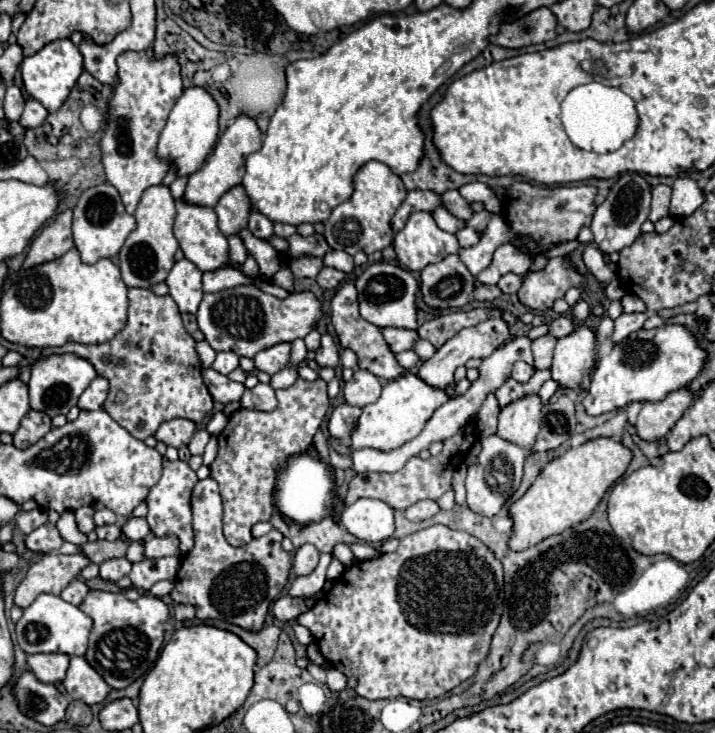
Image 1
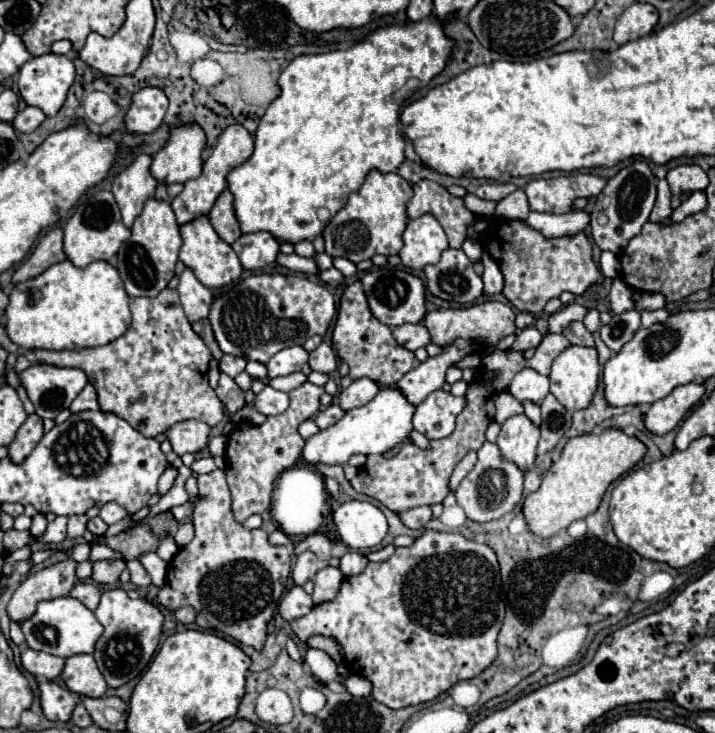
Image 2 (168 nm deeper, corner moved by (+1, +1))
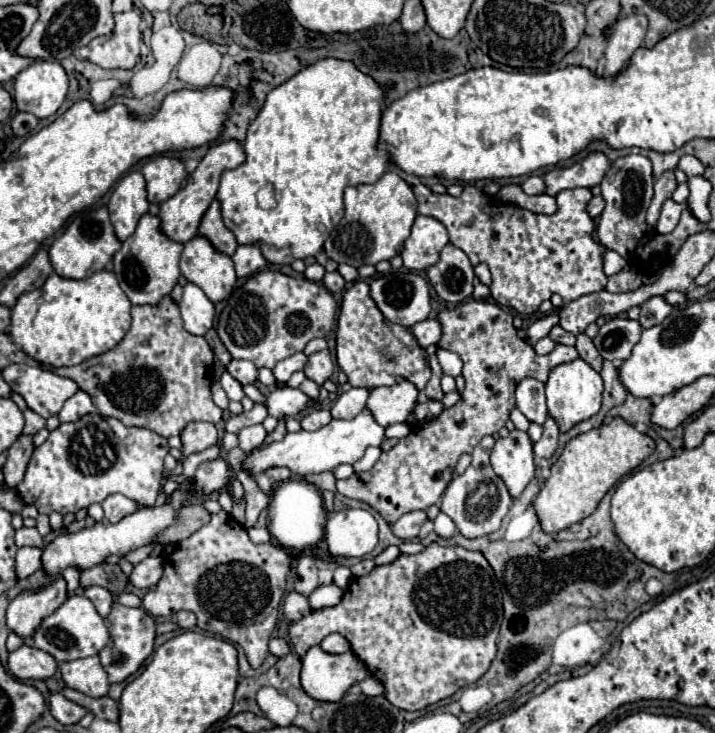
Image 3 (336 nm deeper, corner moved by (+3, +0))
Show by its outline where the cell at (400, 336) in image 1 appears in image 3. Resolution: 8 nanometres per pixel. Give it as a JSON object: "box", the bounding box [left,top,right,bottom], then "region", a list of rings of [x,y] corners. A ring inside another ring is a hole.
{"box":[411,318,441,348],"region":[[[427,318],[427,320],[423,320],[423,322],[417,322],[415,326],[411,326],[411,332],[413,332],[413,336],[415,336],[415,340],[417,340],[417,344],[419,344],[421,348],[433,346],[433,344],[437,344],[439,338],[441,338],[441,326],[439,326],[439,322],[433,320],[433,318]]]}

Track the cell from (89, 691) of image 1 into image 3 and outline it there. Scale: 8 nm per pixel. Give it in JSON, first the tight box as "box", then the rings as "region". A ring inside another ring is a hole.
{"box":[59,656,109,698],"region":[[[99,656],[63,662],[59,664],[59,668],[61,668],[63,682],[73,690],[79,690],[93,698],[105,696],[109,690],[109,680],[99,662]]]}

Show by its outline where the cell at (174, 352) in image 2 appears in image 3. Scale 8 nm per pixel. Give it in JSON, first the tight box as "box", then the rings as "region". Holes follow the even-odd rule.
{"box":[53,296,223,438],"region":[[[163,296],[159,304],[133,306],[131,328],[125,338],[105,354],[93,356],[77,366],[53,368],[57,374],[73,378],[81,390],[85,390],[103,418],[117,418],[125,426],[141,426],[157,432],[163,438],[177,436],[181,430],[195,420],[217,424],[223,418],[223,410],[211,400],[209,384],[213,380],[213,352],[203,336],[189,334],[183,328],[179,306],[171,296]]]}

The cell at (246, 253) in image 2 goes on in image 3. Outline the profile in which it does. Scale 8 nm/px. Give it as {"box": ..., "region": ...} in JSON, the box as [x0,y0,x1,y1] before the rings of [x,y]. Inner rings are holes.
{"box":[231,244,269,278],"region":[[[241,244],[241,246],[237,246],[231,260],[235,264],[237,276],[241,276],[241,278],[255,274],[257,270],[261,270],[263,266],[269,264],[257,244]]]}

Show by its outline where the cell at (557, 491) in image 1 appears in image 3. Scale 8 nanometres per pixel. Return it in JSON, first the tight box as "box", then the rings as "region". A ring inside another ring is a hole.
{"box":[533,418,655,534],"region":[[[613,418],[609,424],[593,428],[585,434],[571,438],[557,462],[551,466],[551,474],[545,480],[541,492],[533,500],[541,530],[547,534],[557,534],[575,522],[587,518],[609,488],[625,474],[635,470],[645,458],[655,450],[655,442],[629,426],[623,418]]]}

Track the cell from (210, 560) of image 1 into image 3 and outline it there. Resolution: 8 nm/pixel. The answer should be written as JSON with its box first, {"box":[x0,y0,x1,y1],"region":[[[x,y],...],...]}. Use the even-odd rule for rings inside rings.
{"box":[143,510,291,668],"region":[[[219,510],[205,526],[201,526],[201,530],[181,540],[179,548],[171,552],[165,562],[161,580],[153,590],[147,592],[147,596],[143,598],[143,606],[151,616],[171,616],[179,610],[191,610],[197,616],[197,626],[201,630],[239,644],[243,650],[247,650],[251,668],[259,668],[269,654],[267,642],[277,622],[277,608],[285,592],[289,564],[291,558],[285,548],[277,544],[253,544],[247,536],[247,530],[225,510]]]}

